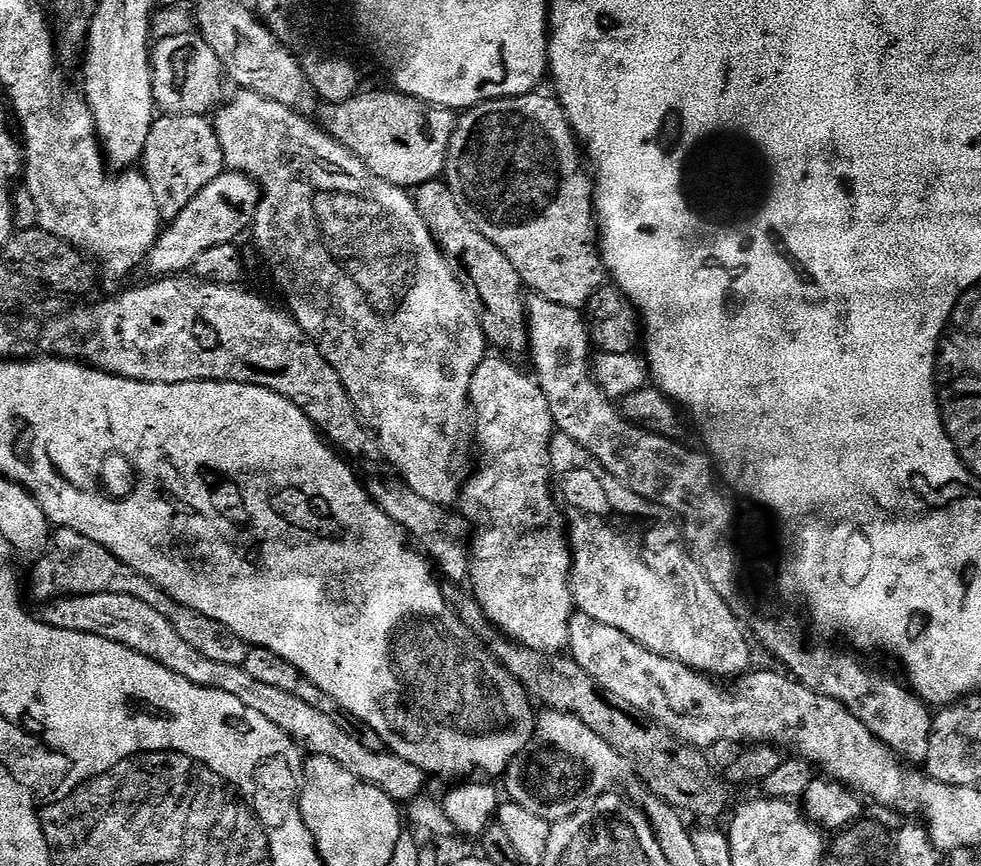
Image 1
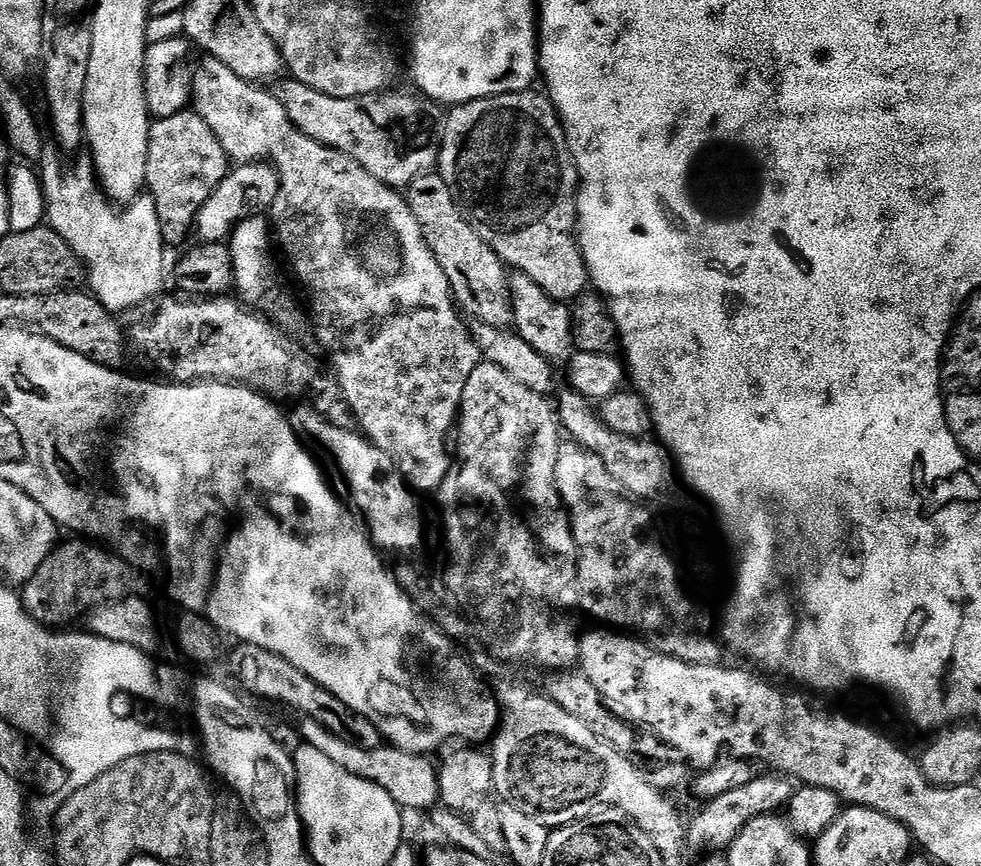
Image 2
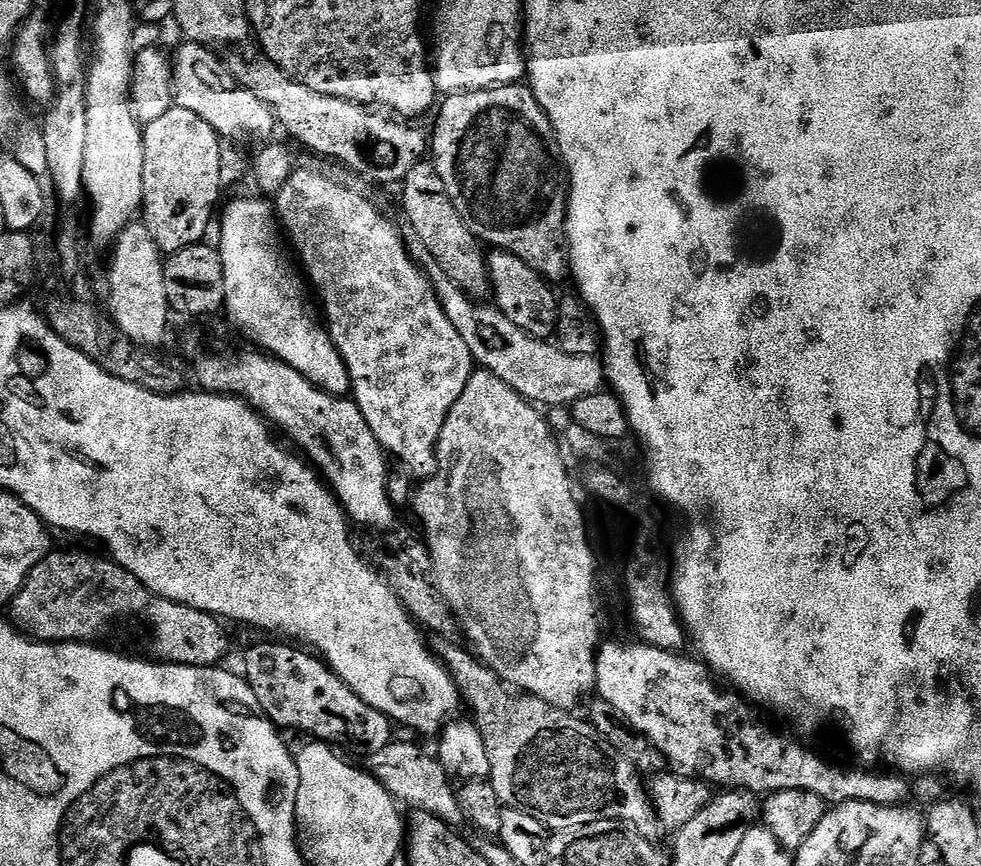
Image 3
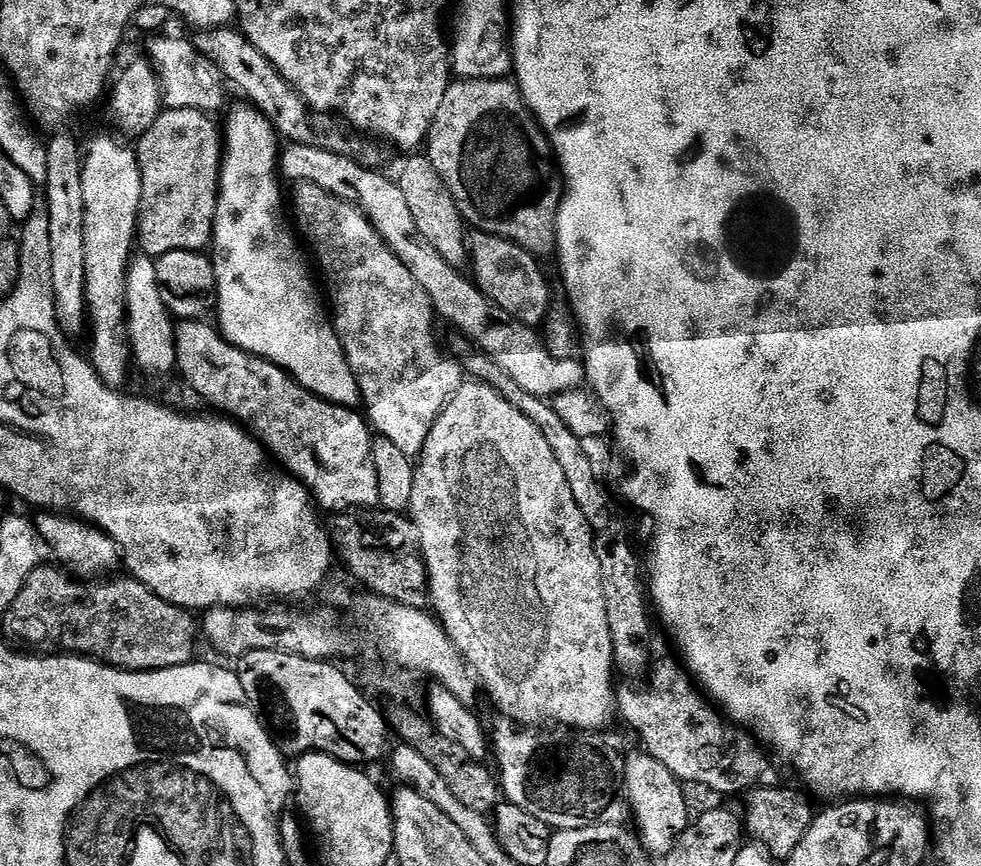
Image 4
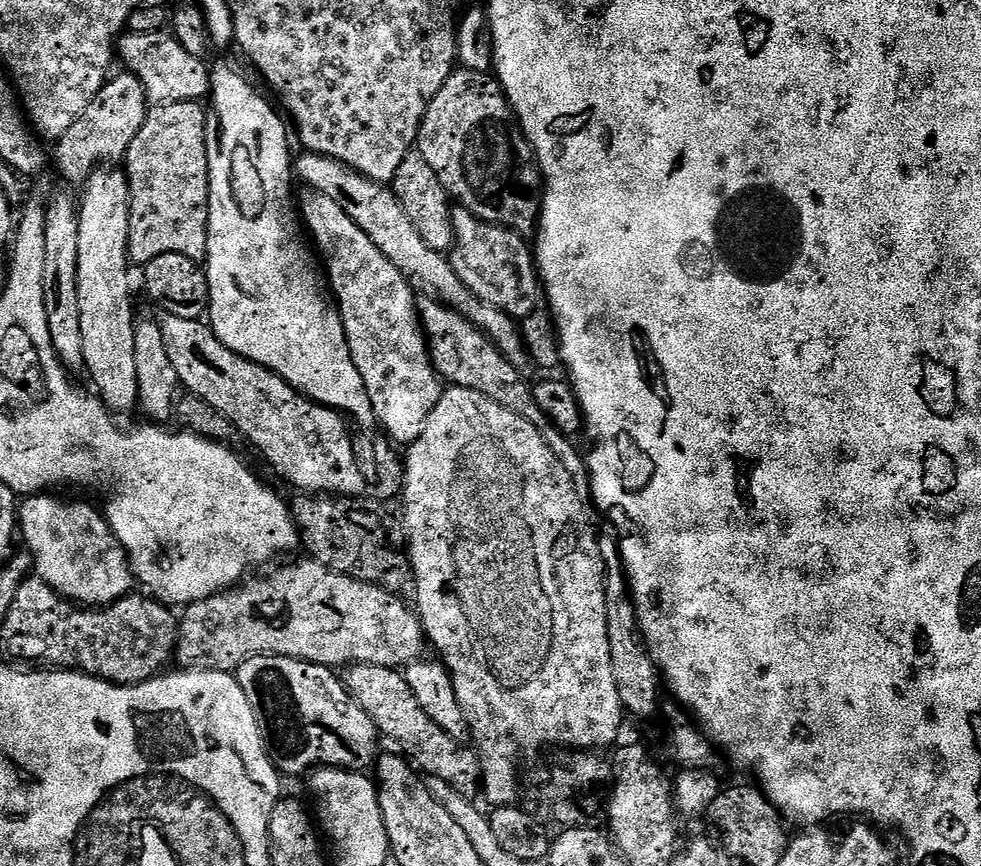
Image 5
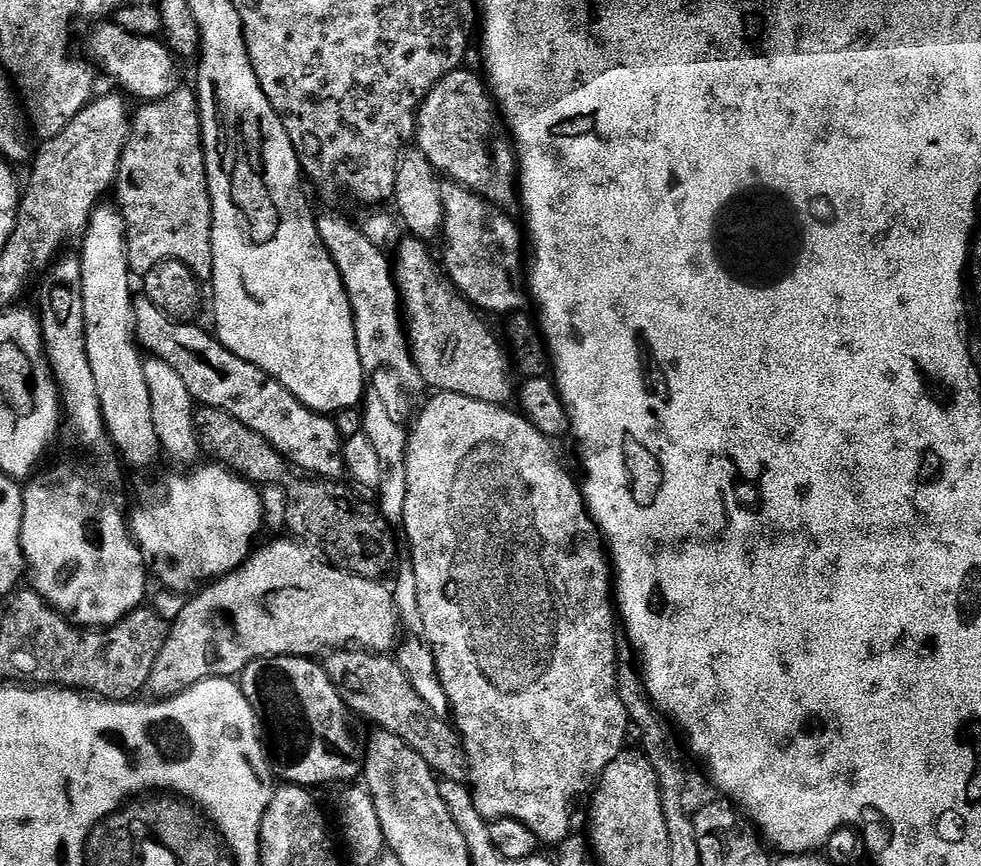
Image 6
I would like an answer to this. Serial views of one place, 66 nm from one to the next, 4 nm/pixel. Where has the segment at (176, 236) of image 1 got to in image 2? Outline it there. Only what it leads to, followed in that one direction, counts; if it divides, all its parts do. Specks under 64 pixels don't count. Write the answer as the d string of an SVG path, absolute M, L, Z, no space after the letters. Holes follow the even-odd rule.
M257 162L254 164L241 164L233 167L229 171L226 178L222 178L222 182L210 194L210 198L206 200L206 206L202 206L202 210L196 216L194 225L195 235L200 235L199 239L206 244L219 244L227 241L232 235L232 231L240 225L244 220L253 214L263 213L265 210L271 209L272 203L280 196L280 179L276 173L276 169L268 162Z

